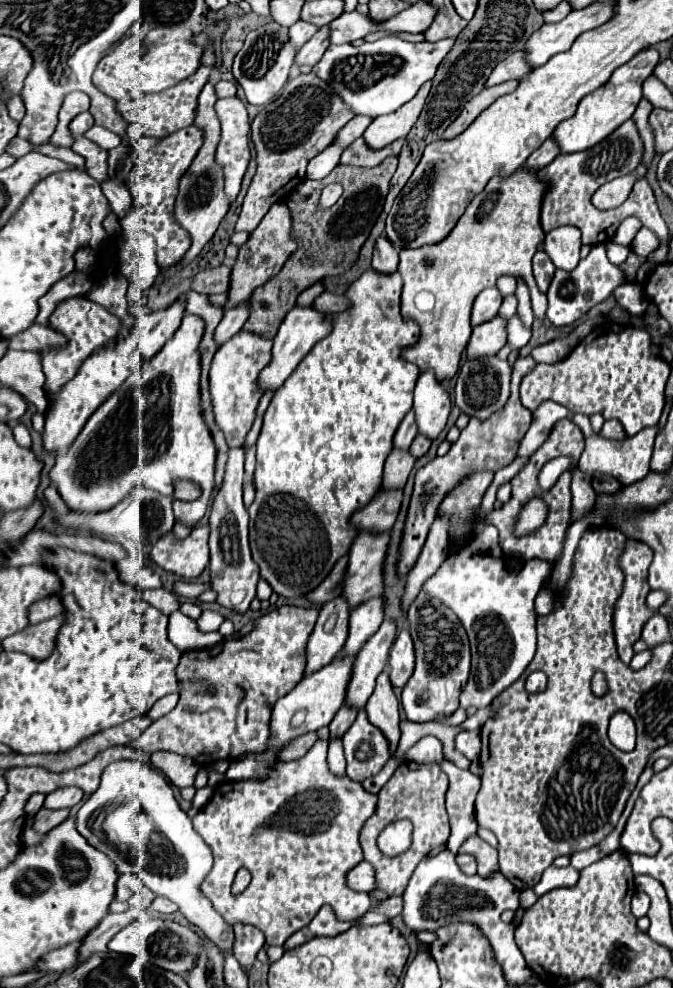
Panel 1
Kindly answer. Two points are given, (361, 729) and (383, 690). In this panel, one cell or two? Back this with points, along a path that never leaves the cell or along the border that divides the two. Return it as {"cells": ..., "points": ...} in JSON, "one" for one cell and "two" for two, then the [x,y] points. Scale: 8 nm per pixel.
{"cells":"two","points":[[364,710],[369,723],[372,723],[378,730],[381,730],[386,742],[389,742],[389,751],[393,755]]}

